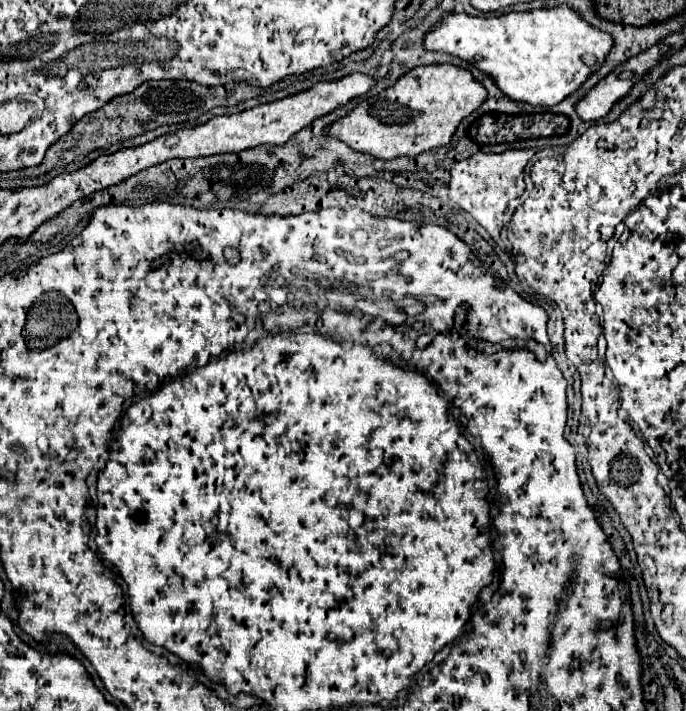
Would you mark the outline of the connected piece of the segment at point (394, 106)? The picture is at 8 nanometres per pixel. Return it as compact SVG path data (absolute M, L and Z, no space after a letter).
M453 64L419 66L407 72L407 76L401 76L401 80L395 82L385 92L359 102L359 106L349 116L339 118L333 126L327 128L327 132L347 142L353 150L367 152L381 160L391 160L397 156L417 156L425 150L433 150L433 148L449 144L461 120L467 118L471 112L475 112L485 102L485 98L487 98L487 90L483 88L481 82L473 78L473 74L467 68L459 68Z

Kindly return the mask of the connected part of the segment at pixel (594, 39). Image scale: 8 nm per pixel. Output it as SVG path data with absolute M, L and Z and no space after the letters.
M567 4L531 12L509 12L499 18L475 18L465 12L447 14L427 34L425 48L459 56L489 74L503 94L517 102L555 106L571 96L601 64L589 66L583 54L607 54L613 48L611 34L593 28Z

